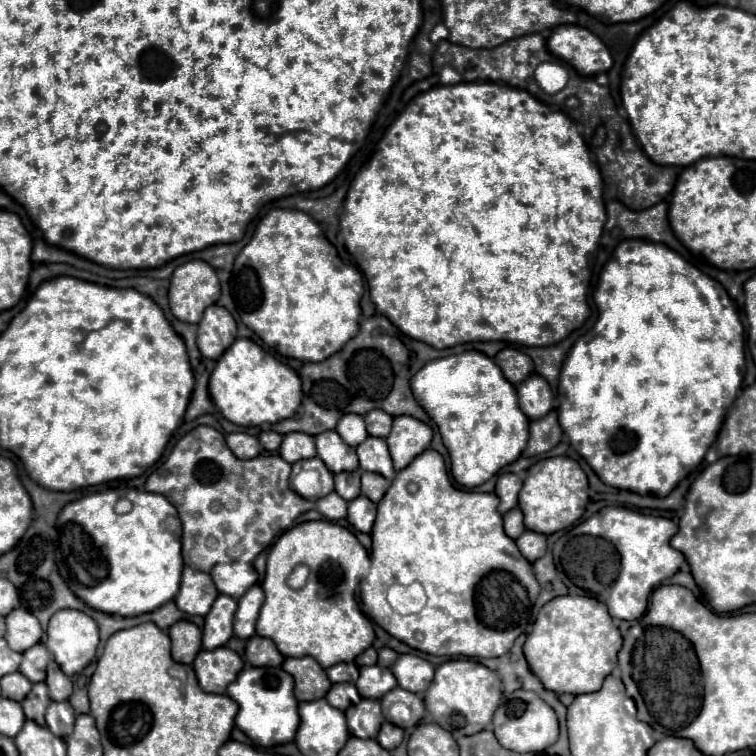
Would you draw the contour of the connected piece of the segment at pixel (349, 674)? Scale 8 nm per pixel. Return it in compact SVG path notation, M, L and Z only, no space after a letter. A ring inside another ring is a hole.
M338 663L338 665L332 665L326 673L332 683L342 683L342 681L354 683L358 677L358 667L354 663Z

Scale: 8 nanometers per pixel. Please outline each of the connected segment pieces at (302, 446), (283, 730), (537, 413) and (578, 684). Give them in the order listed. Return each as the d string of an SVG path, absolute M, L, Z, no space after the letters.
M288 433L284 435L284 441L280 445L280 455L288 463L296 463L300 459L308 459L316 455L314 437L308 437L308 433Z
M246 667L240 677L228 685L228 697L232 697L240 711L236 715L236 727L244 731L256 745L274 747L294 741L296 729L300 725L298 701L294 697L294 681L290 673L280 667Z
M530 375L526 381L518 385L518 401L520 409L530 417L544 417L552 409L552 391L544 377Z
M564 595L548 601L528 633L524 655L534 675L554 693L594 693L618 663L622 635L612 623L606 605L594 597Z

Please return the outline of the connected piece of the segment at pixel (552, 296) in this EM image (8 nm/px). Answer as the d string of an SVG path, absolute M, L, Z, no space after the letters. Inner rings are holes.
M492 81L438 85L414 97L406 111L388 127L382 141L378 141L376 153L370 156L354 177L344 201L344 213L340 215L340 235L344 237L346 249L356 259L368 281L370 297L376 309L386 315L404 335L436 349L472 341L506 341L526 347L546 347L562 341L568 337L568 333L582 327L590 315L586 301L590 283L588 265L598 249L607 218L602 191L604 183L600 169L594 161L590 165L590 153L584 145L584 139L580 137L576 125L572 135L572 121L564 113L550 109L524 89Z

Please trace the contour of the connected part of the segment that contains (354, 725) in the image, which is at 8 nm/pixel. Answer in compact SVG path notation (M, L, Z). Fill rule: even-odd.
M362 699L358 705L346 709L346 721L350 735L360 739L374 739L384 721L380 703L372 699Z

